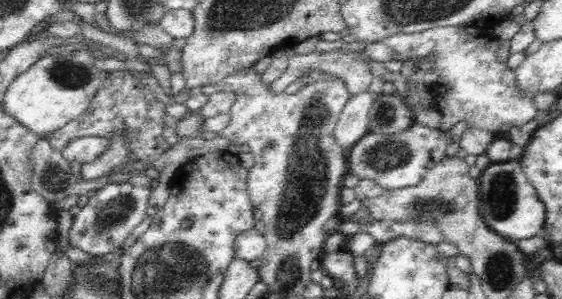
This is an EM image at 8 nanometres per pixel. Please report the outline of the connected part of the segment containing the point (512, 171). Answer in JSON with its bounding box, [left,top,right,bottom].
[477,159,546,240]

